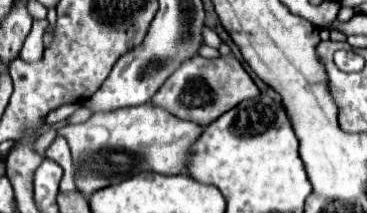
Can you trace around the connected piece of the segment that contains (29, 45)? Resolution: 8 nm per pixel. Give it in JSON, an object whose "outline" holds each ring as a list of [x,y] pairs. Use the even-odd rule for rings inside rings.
{"outline":[[[34,22],[32,30],[24,42],[24,48],[20,52],[20,58],[26,62],[38,62],[44,56],[44,46],[42,46],[42,34],[48,22]]]}

